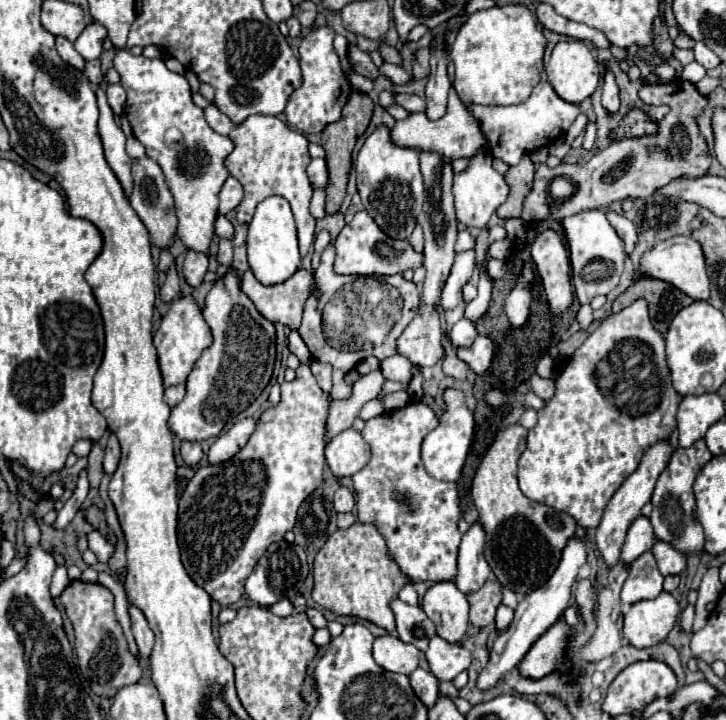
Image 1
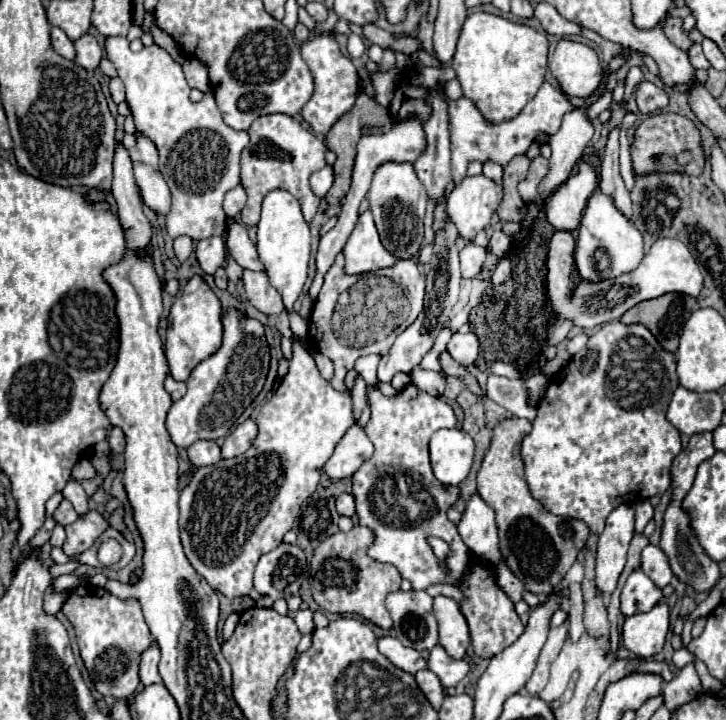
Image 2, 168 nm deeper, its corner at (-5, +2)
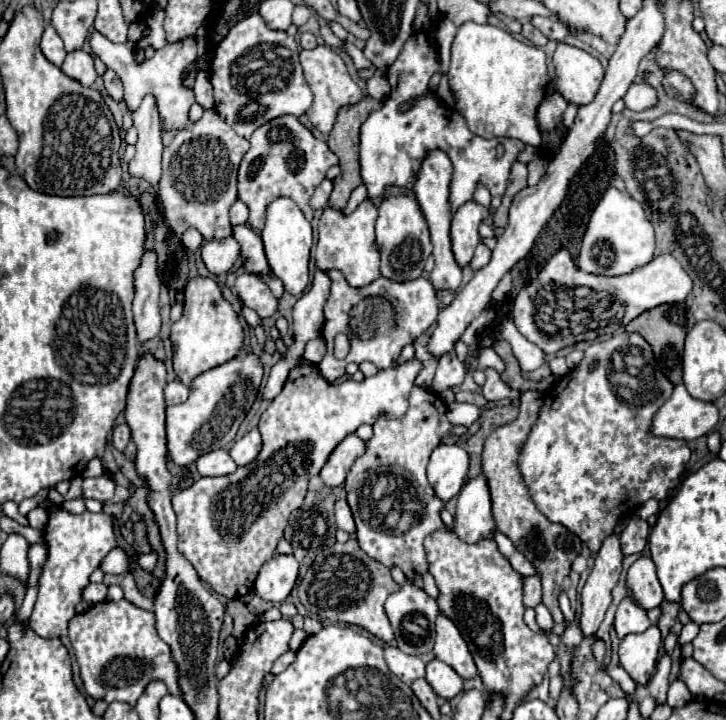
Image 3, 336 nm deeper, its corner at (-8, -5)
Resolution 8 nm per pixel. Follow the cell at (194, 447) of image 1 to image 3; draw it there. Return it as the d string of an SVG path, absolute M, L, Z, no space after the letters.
M213 450L197 458L197 470L201 476L227 476L231 474L237 464L231 460L227 450Z

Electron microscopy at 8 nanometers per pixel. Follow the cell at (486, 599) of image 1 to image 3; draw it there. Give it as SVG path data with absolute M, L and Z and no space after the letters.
M523 576L523 604L535 608L541 602L541 584L537 576Z

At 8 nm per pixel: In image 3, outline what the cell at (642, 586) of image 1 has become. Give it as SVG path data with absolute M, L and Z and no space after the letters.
M627 596L615 614L615 630L617 636L623 638L627 634L637 634L637 632L645 632L651 626L651 620L647 616L647 610L635 602L631 596Z

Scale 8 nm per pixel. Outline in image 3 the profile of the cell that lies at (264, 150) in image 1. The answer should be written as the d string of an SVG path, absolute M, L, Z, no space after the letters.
M279 116L259 126L249 142L251 148L239 166L239 200L243 200L249 208L247 224L253 230L261 230L267 206L279 196L295 200L305 218L313 220L315 210L309 206L309 200L315 188L323 182L327 170L337 164L337 156L329 150L329 146L323 140L317 140L295 116Z

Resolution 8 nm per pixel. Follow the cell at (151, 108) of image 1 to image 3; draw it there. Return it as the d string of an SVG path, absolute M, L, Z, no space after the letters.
M93 32L91 50L121 78L125 86L125 104L129 110L137 110L147 94L151 94L157 102L163 128L161 138L165 144L163 176L159 180L157 196L163 204L163 214L169 228L177 236L181 236L187 228L195 228L205 240L221 240L231 236L229 208L237 200L237 170L241 158L249 150L249 142L227 126L215 110L205 110L203 118L197 122L189 120L189 108L195 102L195 94L191 88L181 84L181 74L185 66L197 60L195 40L187 38L167 44L157 50L153 58L137 62L125 44L115 44L99 32Z

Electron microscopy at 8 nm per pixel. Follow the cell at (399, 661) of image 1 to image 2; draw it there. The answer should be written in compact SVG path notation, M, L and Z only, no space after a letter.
M382 637L378 639L378 649L384 657L388 657L398 669L410 673L410 675L416 675L420 669L426 667L426 661L424 657L416 651L416 649L410 649L410 647L404 647L398 639L394 637Z

